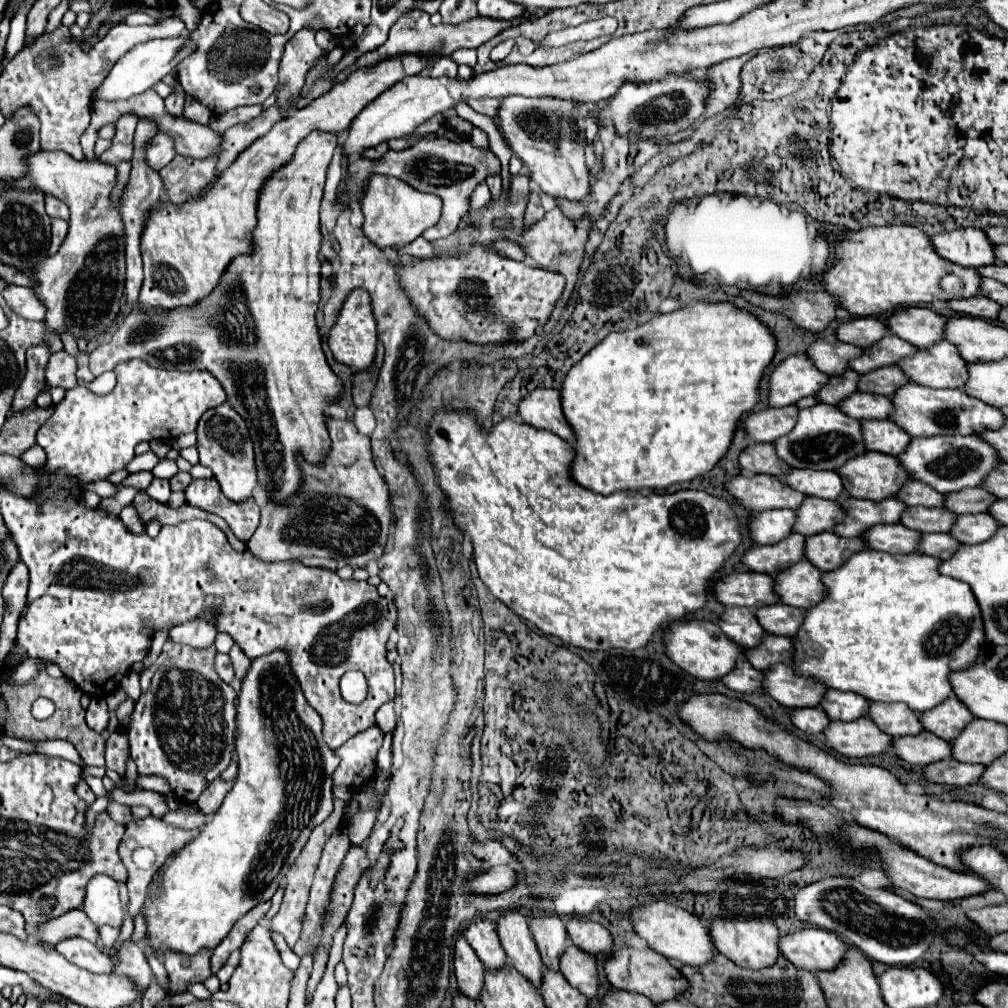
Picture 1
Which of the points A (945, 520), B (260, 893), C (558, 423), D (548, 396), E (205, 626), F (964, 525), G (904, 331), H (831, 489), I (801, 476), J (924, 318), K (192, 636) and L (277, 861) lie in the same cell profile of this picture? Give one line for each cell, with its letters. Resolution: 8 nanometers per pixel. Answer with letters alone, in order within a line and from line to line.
A
B L
C D
E K
F
G J
H I

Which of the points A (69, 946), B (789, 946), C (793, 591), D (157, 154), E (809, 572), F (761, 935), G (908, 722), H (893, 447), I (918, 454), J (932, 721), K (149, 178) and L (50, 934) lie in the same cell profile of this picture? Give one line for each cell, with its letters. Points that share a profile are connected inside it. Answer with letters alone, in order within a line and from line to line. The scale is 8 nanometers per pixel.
A
B
C E
D
F
G
H
I
J
K
L

